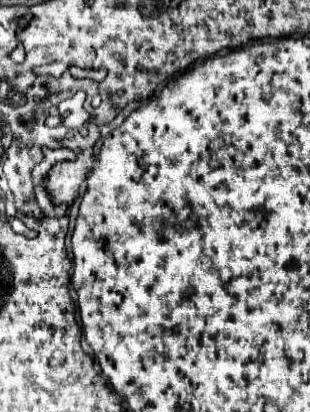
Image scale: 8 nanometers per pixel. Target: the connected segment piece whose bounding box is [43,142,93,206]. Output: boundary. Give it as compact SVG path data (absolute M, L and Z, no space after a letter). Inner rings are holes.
M75 144L75 162L57 162L43 182L43 188L49 192L53 204L71 206L79 194L81 182L87 178L87 172L93 164L93 154L89 144Z

